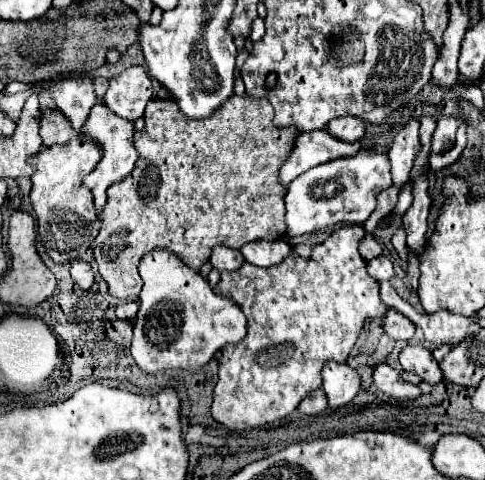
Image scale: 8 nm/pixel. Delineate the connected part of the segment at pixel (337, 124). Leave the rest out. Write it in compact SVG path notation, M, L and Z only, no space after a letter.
M339 117L339 119L333 119L327 125L327 131L335 139L359 141L363 137L363 133L365 133L365 123L359 117Z

